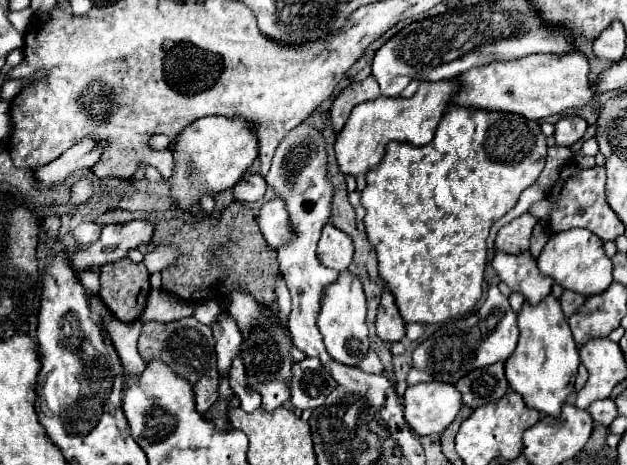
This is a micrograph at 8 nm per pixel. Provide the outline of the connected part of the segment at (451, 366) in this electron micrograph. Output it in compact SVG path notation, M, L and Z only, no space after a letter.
M490 287L486 301L482 307L468 317L460 317L444 323L432 337L422 341L412 353L412 367L420 371L430 371L434 381L456 383L472 369L492 365L496 361L506 361L518 343L518 325L516 313L510 309L508 299L498 291L498 287Z

